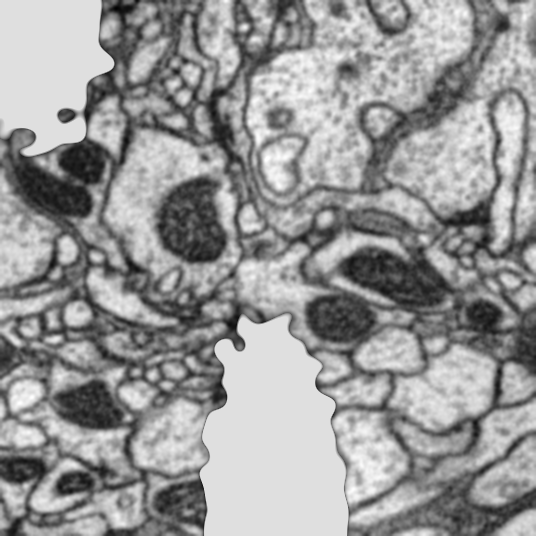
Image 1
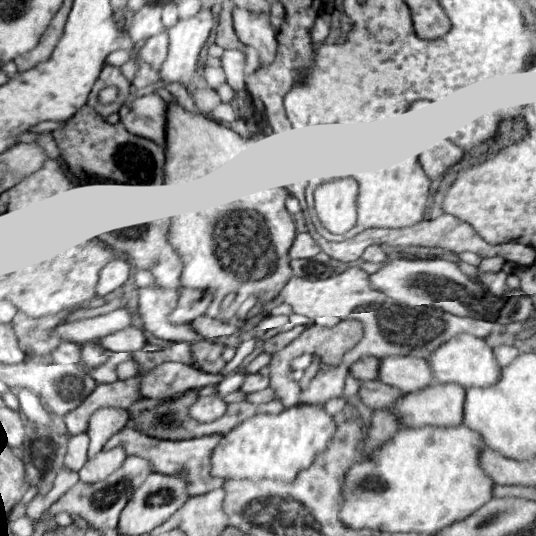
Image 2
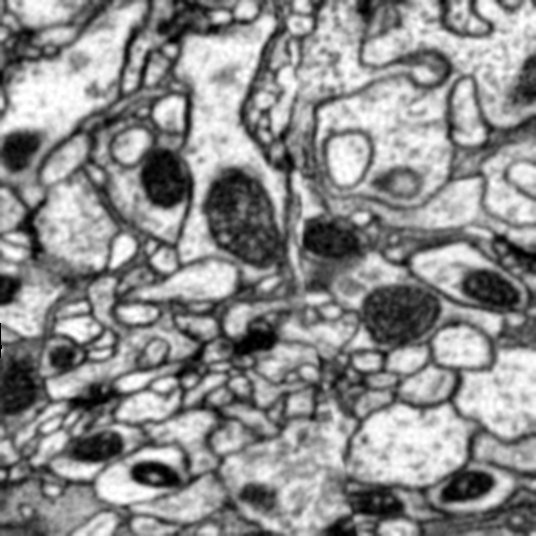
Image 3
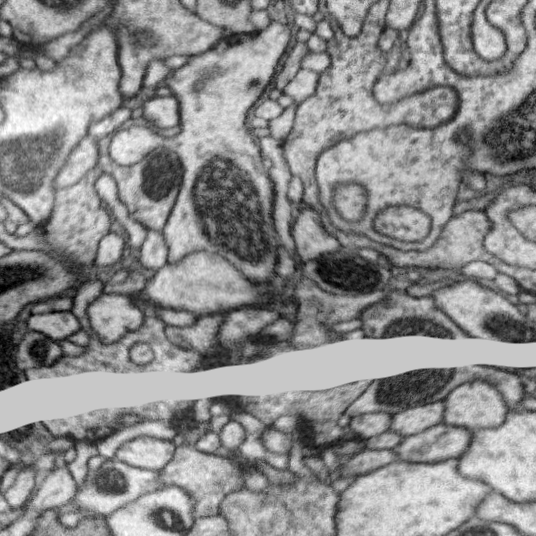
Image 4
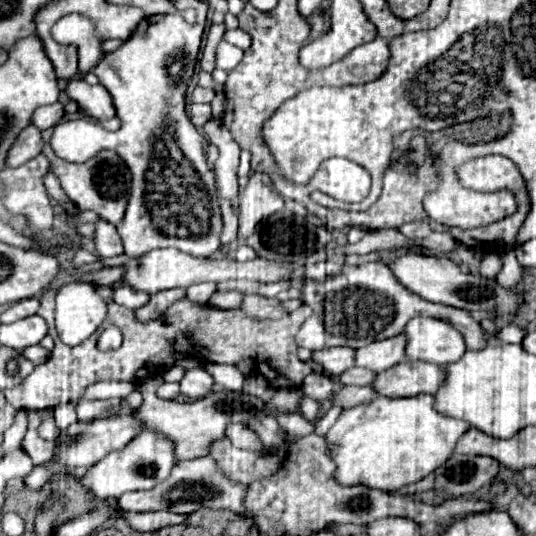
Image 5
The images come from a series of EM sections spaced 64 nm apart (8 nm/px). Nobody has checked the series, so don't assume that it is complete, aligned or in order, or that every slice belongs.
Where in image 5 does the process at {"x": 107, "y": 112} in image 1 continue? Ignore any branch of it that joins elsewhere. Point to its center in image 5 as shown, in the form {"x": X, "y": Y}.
{"x": 93, "y": 100}

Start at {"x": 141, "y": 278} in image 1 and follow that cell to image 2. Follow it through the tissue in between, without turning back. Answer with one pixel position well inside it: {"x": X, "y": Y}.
{"x": 191, "y": 304}

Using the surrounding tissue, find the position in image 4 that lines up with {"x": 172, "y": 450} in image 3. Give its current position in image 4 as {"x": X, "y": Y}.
{"x": 170, "y": 495}

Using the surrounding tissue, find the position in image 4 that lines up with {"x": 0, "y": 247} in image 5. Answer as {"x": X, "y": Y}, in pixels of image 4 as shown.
{"x": 48, "y": 255}

